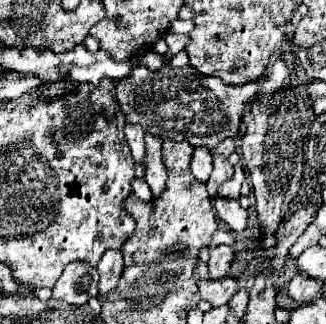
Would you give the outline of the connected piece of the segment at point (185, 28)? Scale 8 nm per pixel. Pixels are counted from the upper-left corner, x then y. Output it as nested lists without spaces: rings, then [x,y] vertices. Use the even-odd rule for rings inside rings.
[[[177,19],[170,26],[170,30],[172,33],[177,35],[186,35],[189,34],[194,28],[194,23],[192,20],[180,20]]]

